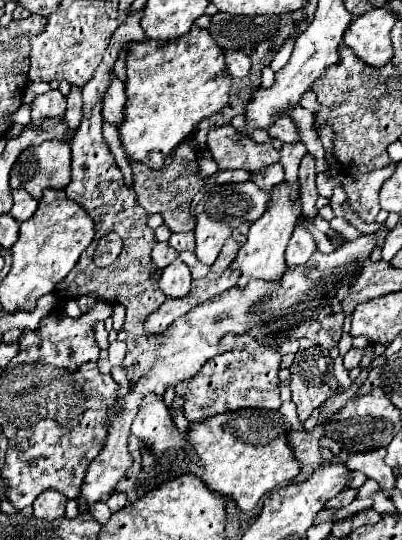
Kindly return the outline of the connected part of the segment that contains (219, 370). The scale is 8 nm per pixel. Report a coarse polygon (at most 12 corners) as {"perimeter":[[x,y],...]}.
{"perimeter":[[252,335],[178,383],[190,423],[280,409],[280,351]]}

